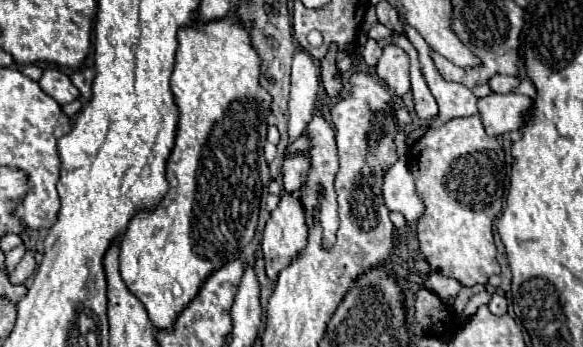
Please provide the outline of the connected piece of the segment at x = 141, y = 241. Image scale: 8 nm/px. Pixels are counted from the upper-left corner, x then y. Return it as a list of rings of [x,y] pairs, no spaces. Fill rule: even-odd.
[[[227,16],[223,20],[217,20],[217,22],[211,22],[203,28],[199,26],[193,26],[193,28],[185,28],[185,30],[179,30],[179,50],[177,50],[177,62],[175,62],[175,72],[171,76],[171,92],[173,92],[173,98],[175,98],[175,106],[179,110],[179,122],[177,122],[177,136],[175,136],[175,146],[169,154],[169,160],[167,160],[167,182],[169,182],[169,190],[167,194],[163,196],[163,200],[151,208],[151,210],[141,210],[137,212],[129,226],[127,226],[127,232],[121,240],[121,254],[119,254],[119,270],[121,270],[121,276],[123,276],[123,282],[127,284],[127,288],[143,302],[143,306],[147,308],[149,312],[149,318],[151,322],[157,326],[157,328],[171,328],[177,314],[195,298],[199,286],[203,284],[203,280],[213,272],[217,270],[219,266],[223,266],[225,262],[231,262],[235,258],[241,256],[241,250],[251,242],[253,234],[255,234],[255,226],[257,226],[257,214],[259,214],[259,202],[261,202],[261,192],[263,192],[263,184],[265,180],[269,180],[269,170],[267,170],[267,162],[265,162],[265,156],[263,156],[263,144],[265,144],[265,138],[267,138],[267,120],[265,120],[265,112],[271,104],[271,98],[269,94],[259,86],[257,78],[259,78],[259,66],[261,66],[261,60],[259,56],[255,54],[255,50],[251,48],[249,44],[249,34],[245,28],[241,28],[237,16]]]

